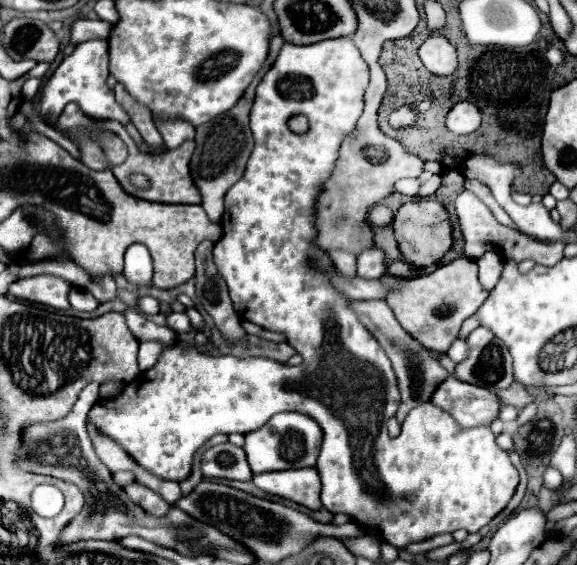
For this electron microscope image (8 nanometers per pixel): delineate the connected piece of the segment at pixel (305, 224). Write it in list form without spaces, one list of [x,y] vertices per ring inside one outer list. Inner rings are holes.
[[[350,37],[318,41],[316,45],[284,43],[274,65],[256,89],[254,107],[250,111],[250,129],[256,145],[248,159],[246,173],[230,187],[224,199],[224,235],[214,247],[214,263],[228,285],[234,309],[240,319],[248,319],[256,325],[272,325],[272,331],[282,331],[302,357],[302,365],[288,367],[262,357],[208,357],[194,343],[176,341],[162,349],[152,369],[140,373],[118,397],[96,403],[88,417],[98,431],[120,443],[144,469],[162,479],[182,481],[190,473],[196,449],[212,435],[246,435],[260,429],[280,411],[304,413],[318,421],[326,437],[316,465],[322,479],[322,505],[332,513],[348,513],[356,523],[378,531],[384,541],[402,549],[408,543],[424,541],[440,533],[454,533],[458,529],[466,529],[468,533],[480,531],[512,499],[518,485],[518,471],[510,463],[508,453],[496,445],[490,427],[460,429],[444,409],[430,401],[404,419],[402,435],[396,439],[388,437],[386,421],[396,415],[400,405],[392,363],[348,307],[348,299],[330,285],[328,271],[332,265],[328,255],[310,243],[312,237],[316,237],[312,223],[314,201],[330,177],[342,139],[354,129],[362,113],[366,85],[368,65],[362,61]],[[294,115],[308,117],[310,127],[306,133],[298,135],[290,131],[288,119]]]

